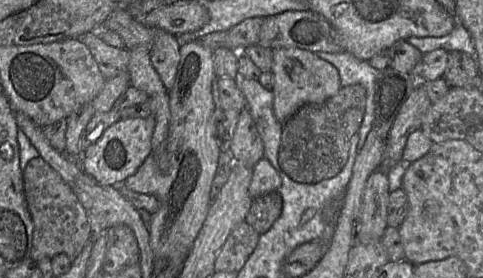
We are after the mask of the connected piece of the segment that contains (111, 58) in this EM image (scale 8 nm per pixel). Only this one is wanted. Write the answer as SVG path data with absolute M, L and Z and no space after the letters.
M96 31L87 32L77 38L80 38L89 48L106 80L128 71L130 59L128 49L117 48L105 43Z

